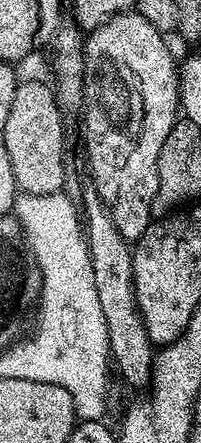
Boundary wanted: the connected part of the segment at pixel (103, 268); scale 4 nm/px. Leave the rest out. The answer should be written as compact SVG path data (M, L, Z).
M90 185L82 191L82 215L86 220L88 252L94 269L94 289L98 289L98 305L102 305L102 317L106 321L108 354L111 366L132 387L147 388L152 382L154 347L150 343L144 322L136 310L134 277L132 276L132 247L129 240L118 233L108 216L103 201Z

